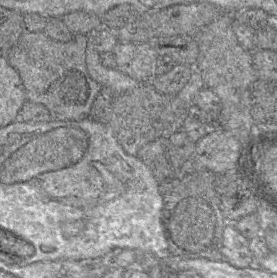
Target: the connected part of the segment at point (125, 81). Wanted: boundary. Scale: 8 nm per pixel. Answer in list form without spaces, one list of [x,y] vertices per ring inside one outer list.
[[[92,36],[86,49],[86,67],[90,77],[102,87],[108,87],[116,94],[121,94],[136,87],[139,82],[120,72],[116,68],[105,67],[100,61],[100,53],[92,43]]]

